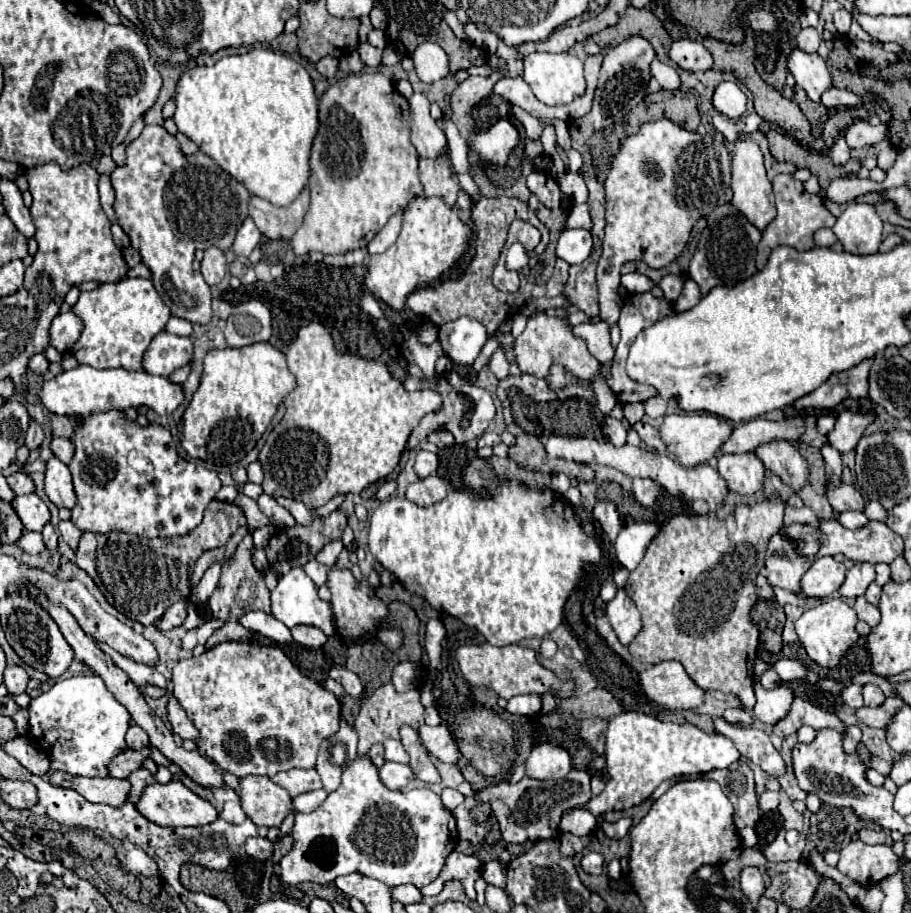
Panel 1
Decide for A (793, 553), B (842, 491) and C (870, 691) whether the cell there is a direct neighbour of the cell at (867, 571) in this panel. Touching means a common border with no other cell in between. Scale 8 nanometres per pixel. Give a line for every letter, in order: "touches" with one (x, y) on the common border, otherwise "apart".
A: apart
B: apart
C: apart

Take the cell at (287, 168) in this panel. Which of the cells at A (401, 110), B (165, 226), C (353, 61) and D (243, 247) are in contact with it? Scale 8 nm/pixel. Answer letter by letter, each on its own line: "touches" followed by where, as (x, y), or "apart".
A: touches (312, 141)
B: touches (226, 171)
C: apart
D: apart

